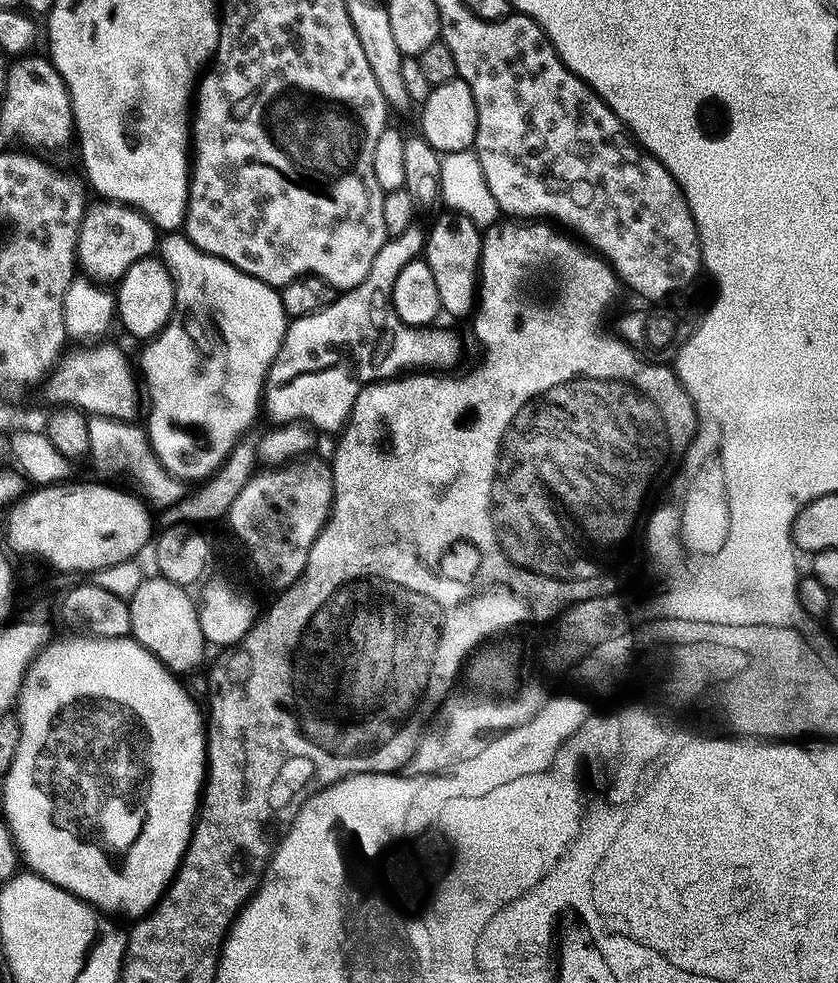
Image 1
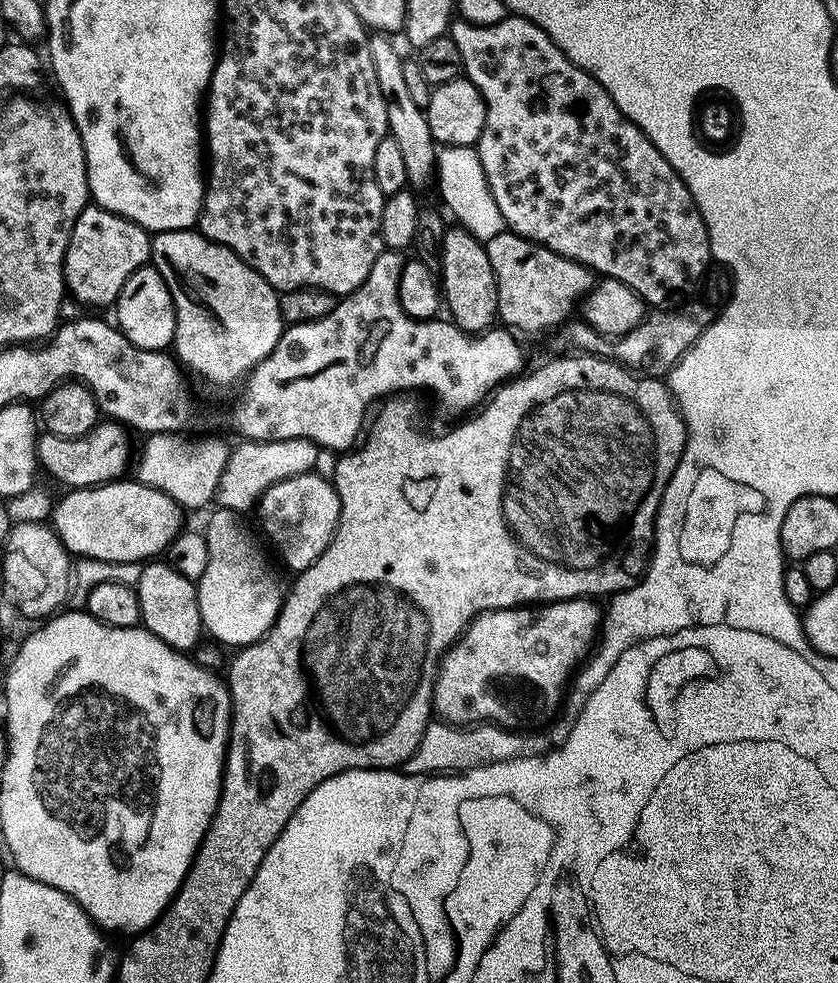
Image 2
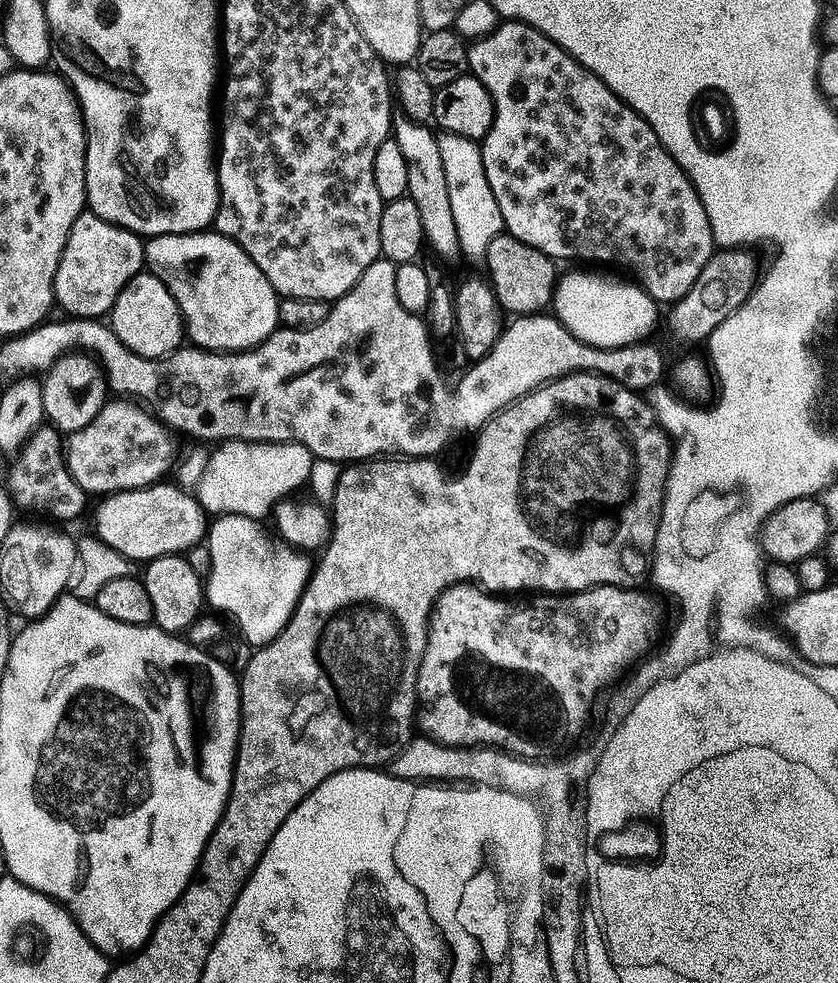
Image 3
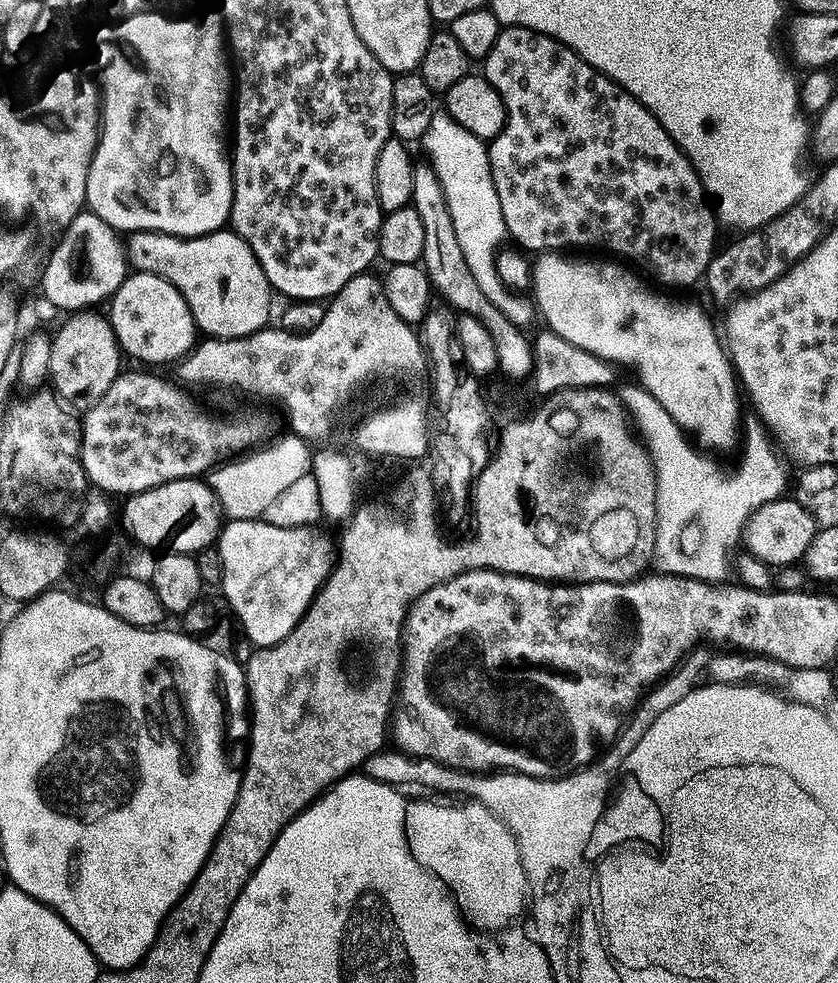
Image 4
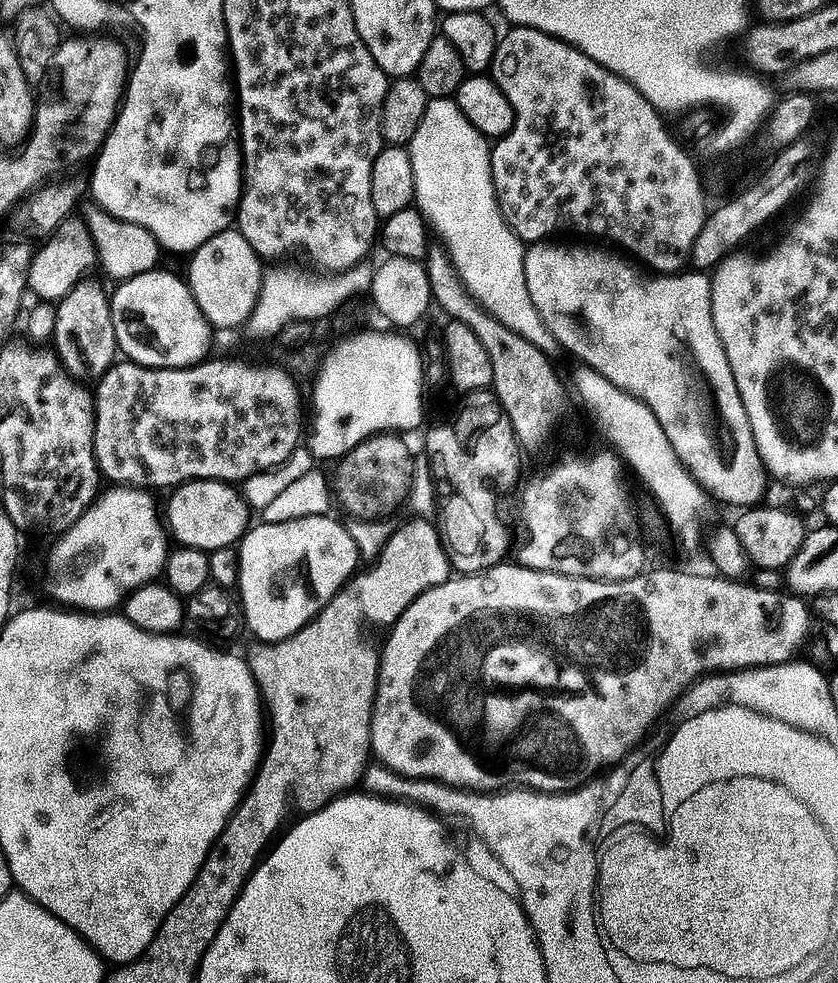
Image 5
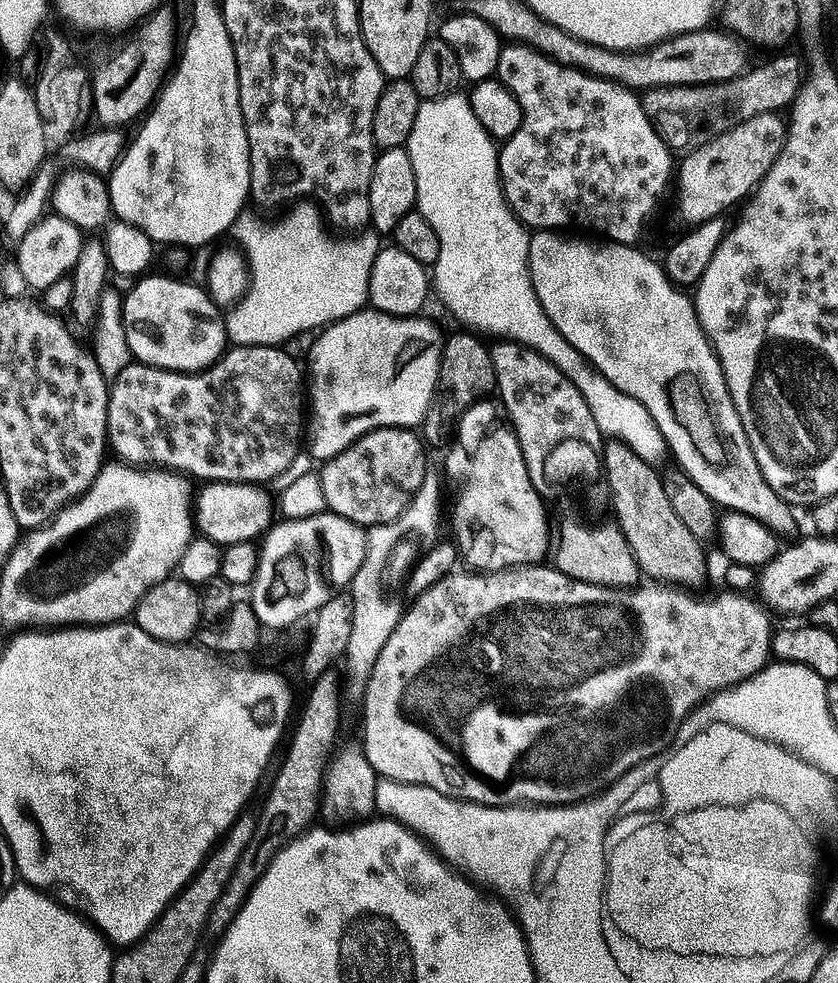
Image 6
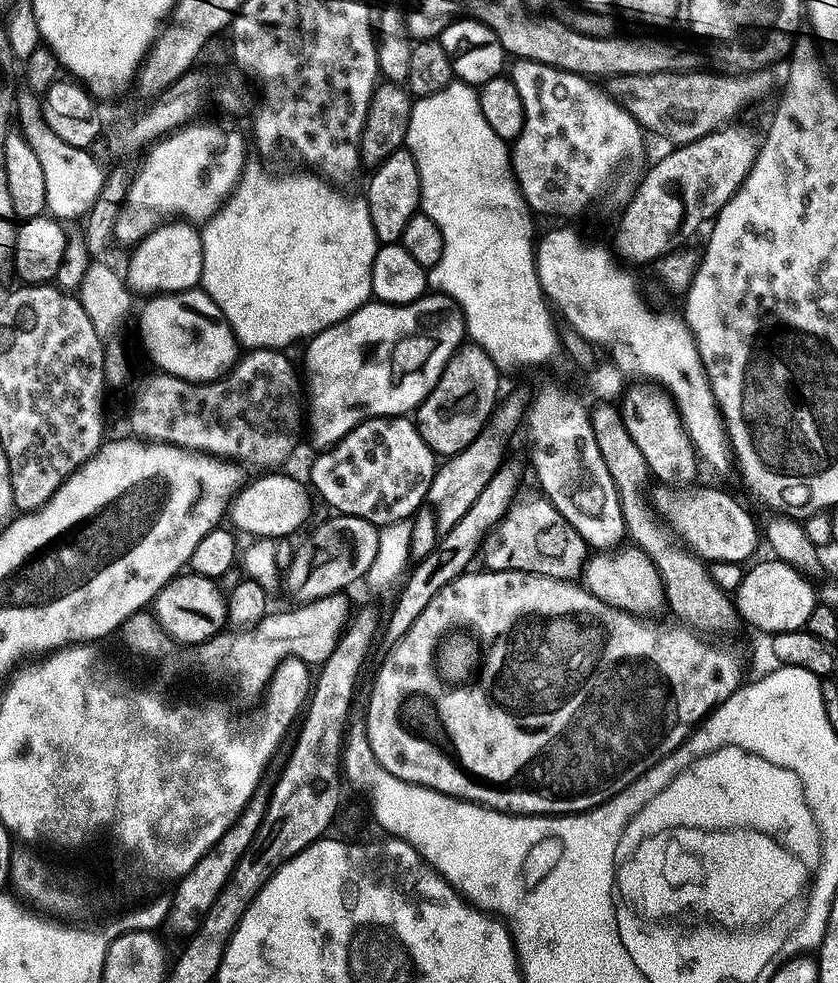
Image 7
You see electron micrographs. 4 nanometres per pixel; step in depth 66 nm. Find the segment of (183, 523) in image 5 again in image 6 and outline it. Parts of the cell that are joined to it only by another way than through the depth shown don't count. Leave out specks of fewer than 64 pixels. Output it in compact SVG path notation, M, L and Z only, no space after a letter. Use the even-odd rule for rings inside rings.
M209 483L194 500L194 524L206 540L227 546L259 541L273 527L272 500L263 487L255 484Z

